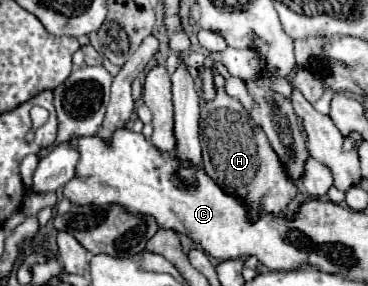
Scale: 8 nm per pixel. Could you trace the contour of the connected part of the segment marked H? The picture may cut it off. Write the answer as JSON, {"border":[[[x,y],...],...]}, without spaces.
{"border":[[[219,94],[213,102],[203,102],[199,134],[207,176],[211,176],[225,194],[241,198],[247,208],[249,222],[255,222],[261,214],[277,216],[295,198],[297,184],[287,178],[283,164],[269,146],[263,130],[249,118],[247,110],[239,102],[227,94]]]}

